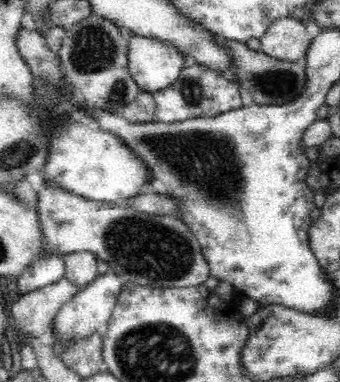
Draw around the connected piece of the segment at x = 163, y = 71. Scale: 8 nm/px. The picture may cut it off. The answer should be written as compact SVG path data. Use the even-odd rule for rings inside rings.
M129 34L129 71L143 92L170 86L187 65L184 53L170 41Z

